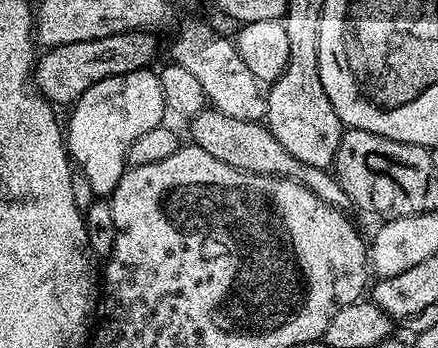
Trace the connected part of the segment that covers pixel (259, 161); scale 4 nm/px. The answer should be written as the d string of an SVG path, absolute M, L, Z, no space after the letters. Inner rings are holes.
M208 107L197 116L190 118L189 125L191 125L190 140L205 151L209 151L213 159L221 159L221 163L229 163L229 167L237 167L246 173L288 177L291 181L300 181L306 189L313 191L313 195L317 195L319 199L325 199L325 203L336 205L341 210L348 208L347 193L339 186L339 180L334 172L321 167L309 167L293 159L293 155L289 155L289 151L285 151L285 147L277 143L277 139L266 124L233 119L233 115L225 115L213 107Z

